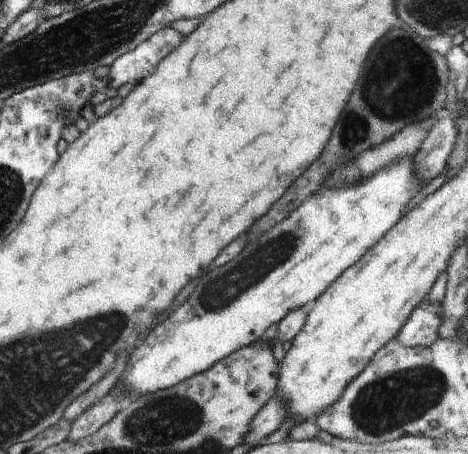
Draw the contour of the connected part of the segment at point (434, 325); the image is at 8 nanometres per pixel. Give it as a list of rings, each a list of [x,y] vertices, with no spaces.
[[[424,300],[423,304],[412,312],[396,340],[404,347],[428,347],[437,340],[442,322],[442,304],[429,304]]]

